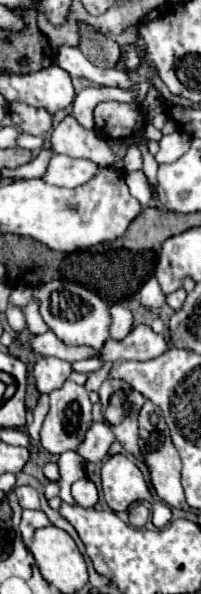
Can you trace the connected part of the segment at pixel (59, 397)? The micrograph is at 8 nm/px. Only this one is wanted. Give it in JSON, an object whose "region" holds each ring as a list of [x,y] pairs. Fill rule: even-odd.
{"region":[[[65,381],[65,385],[61,389],[53,391],[53,395],[49,395],[49,399],[51,399],[51,409],[41,427],[41,447],[47,449],[51,455],[61,455],[65,451],[77,451],[77,447],[85,439],[87,429],[91,427],[89,393],[85,391],[83,385]]]}

